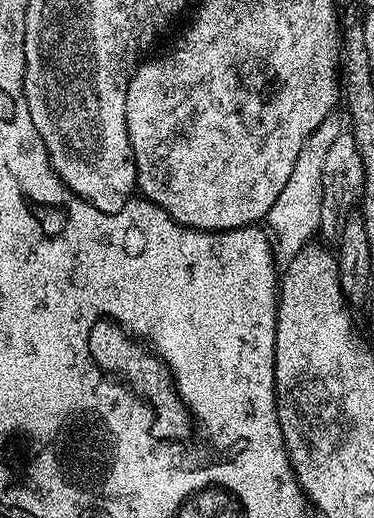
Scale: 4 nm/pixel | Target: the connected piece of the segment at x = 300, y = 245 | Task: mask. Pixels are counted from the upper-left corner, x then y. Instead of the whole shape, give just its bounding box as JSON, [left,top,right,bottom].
[267,113,343,261]

